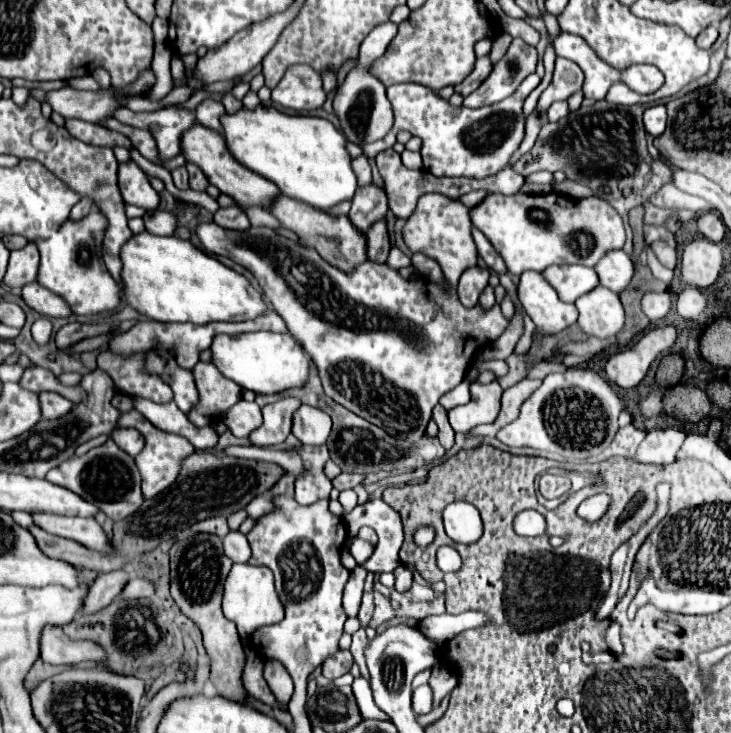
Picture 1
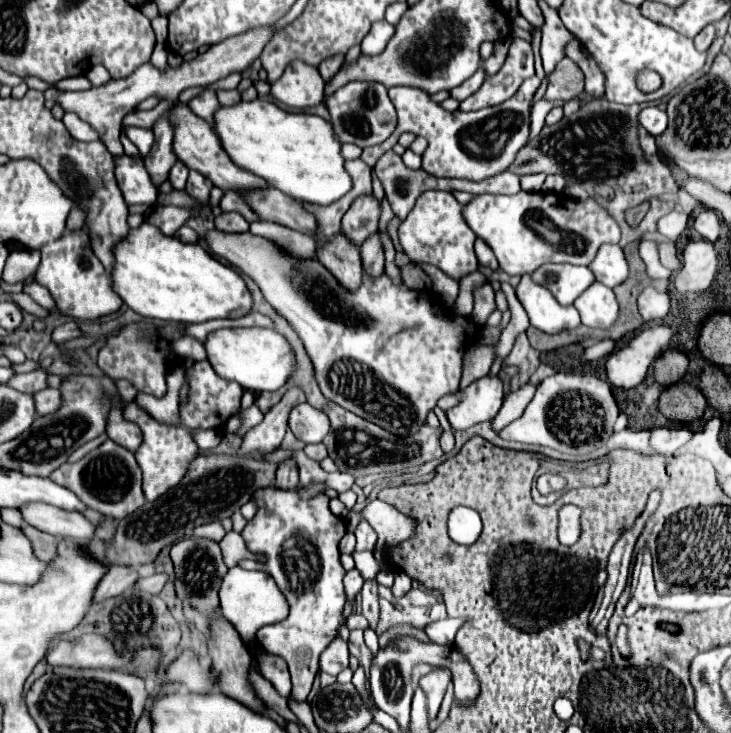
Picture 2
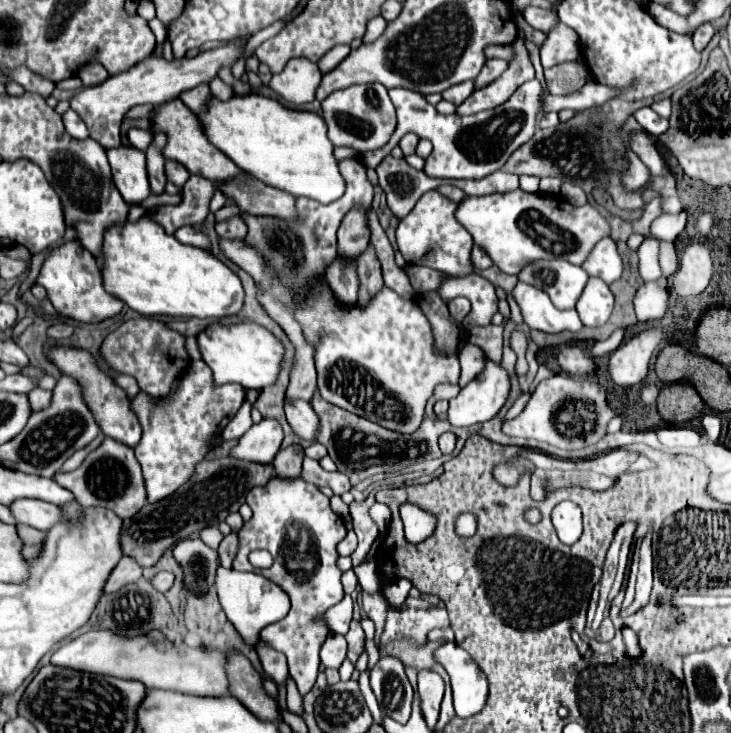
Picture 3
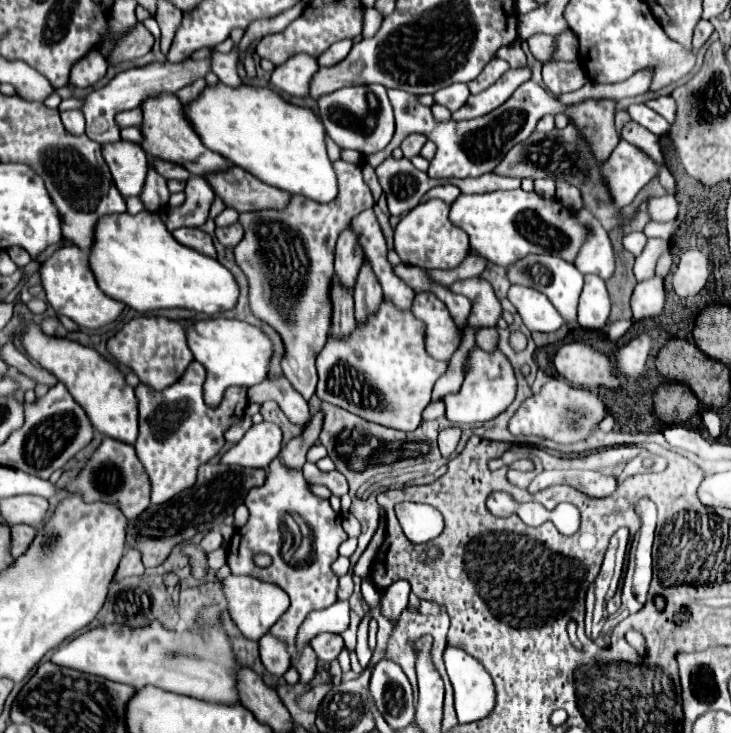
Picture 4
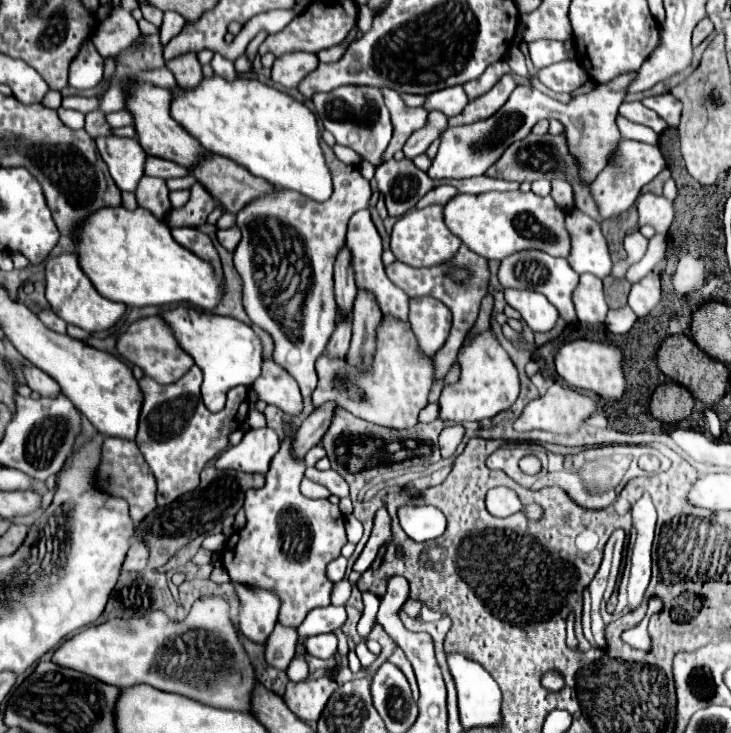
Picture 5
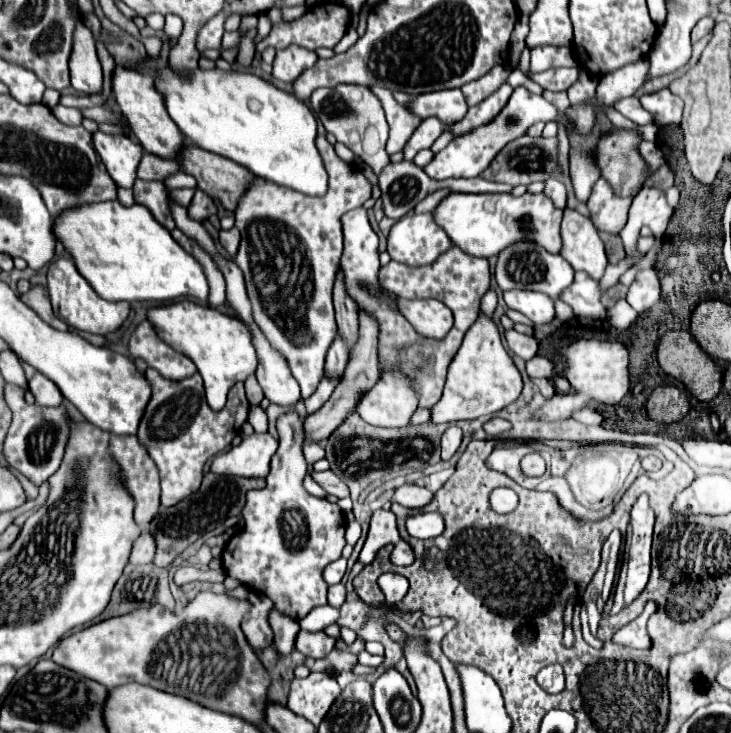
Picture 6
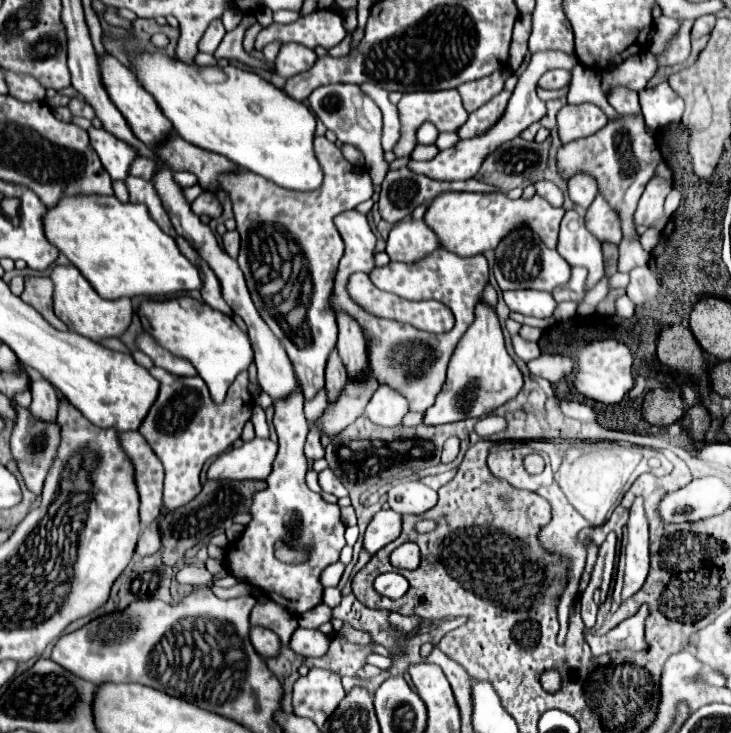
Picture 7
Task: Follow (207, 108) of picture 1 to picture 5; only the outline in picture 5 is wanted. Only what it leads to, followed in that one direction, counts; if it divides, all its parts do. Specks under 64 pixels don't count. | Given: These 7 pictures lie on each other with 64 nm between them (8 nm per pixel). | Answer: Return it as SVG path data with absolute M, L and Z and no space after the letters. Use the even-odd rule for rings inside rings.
M188 52L184 56L176 56L166 62L168 70L174 74L176 82L182 88L194 88L202 80L202 70L196 52Z

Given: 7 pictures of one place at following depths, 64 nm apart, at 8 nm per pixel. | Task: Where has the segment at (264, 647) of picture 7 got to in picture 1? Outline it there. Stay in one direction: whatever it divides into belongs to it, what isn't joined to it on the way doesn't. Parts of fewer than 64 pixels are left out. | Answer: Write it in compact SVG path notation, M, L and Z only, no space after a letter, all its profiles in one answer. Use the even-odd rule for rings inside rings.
M234 564L226 582L224 582L224 598L222 598L222 612L228 620L238 626L238 634L246 640L252 636L254 630L276 624L284 618L284 606L274 588L274 576L264 566L250 566L250 564Z

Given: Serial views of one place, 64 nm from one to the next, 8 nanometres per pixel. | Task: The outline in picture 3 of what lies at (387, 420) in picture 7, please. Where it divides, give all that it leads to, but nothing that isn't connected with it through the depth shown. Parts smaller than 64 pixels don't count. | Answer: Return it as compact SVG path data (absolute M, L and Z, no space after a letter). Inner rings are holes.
M326 282L316 284L306 304L296 310L296 320L304 326L304 334L316 348L316 370L318 370L318 392L324 400L356 412L366 420L378 422L380 426L404 434L418 430L428 398L434 394L438 382L458 382L460 364L458 356L440 356L432 346L432 332L426 316L420 312L416 300L402 300L398 294L384 288L372 298L368 308L342 308L332 296Z

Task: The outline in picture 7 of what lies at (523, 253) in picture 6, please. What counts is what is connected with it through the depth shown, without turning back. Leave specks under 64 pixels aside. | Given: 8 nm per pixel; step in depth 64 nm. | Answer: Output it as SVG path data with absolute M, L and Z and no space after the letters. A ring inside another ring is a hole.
M524 226L512 230L506 238L500 240L500 244L494 250L496 264L494 264L494 278L500 286L500 290L518 290L518 288L532 288L532 290L546 290L552 292L552 288L562 286L568 282L570 276L570 264L552 248L548 248L538 234Z

